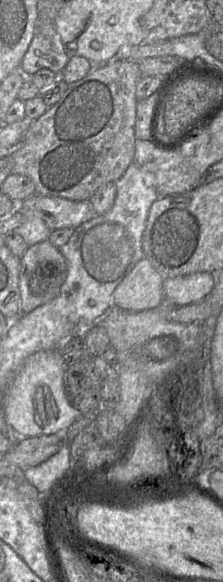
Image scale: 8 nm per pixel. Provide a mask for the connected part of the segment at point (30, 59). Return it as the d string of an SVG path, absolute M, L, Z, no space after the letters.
M40 22L20 66L26 76L32 76L43 68L59 75L69 59L55 24Z

